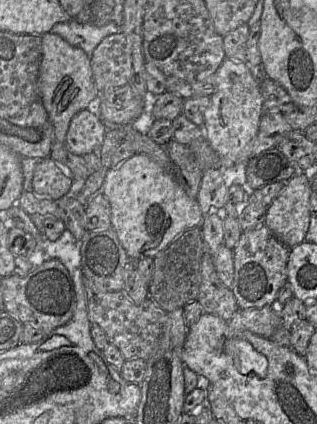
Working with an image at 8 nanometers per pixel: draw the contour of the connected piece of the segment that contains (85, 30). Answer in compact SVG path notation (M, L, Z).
M75 19L57 23L51 33L59 35L72 46L81 48L91 58L95 48L107 36L120 32L120 27L109 21L102 27L97 27L90 22L81 23Z

